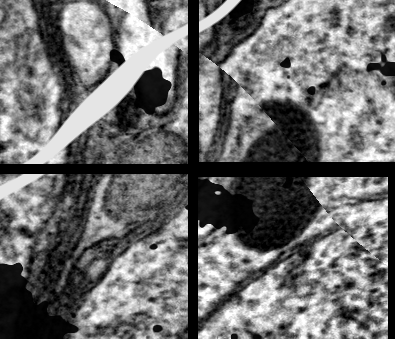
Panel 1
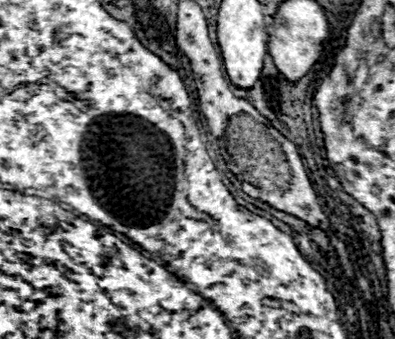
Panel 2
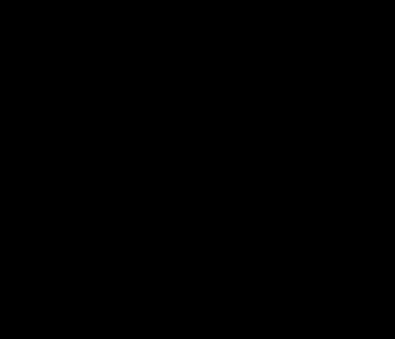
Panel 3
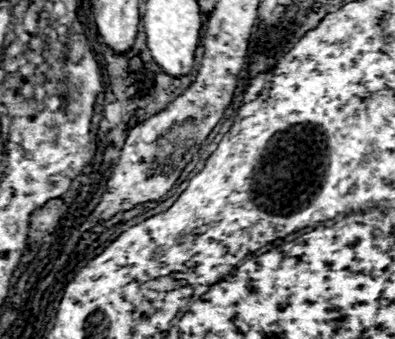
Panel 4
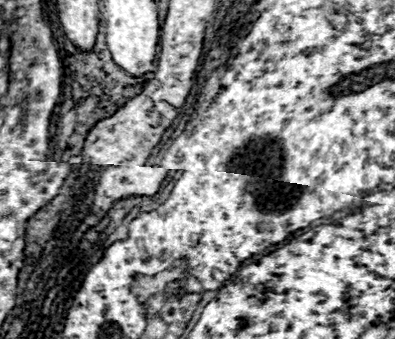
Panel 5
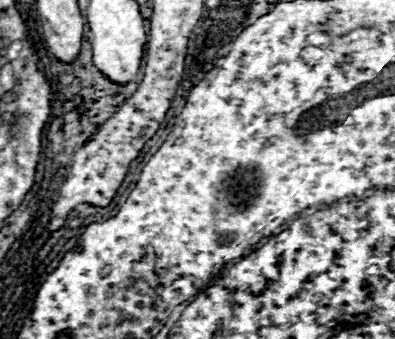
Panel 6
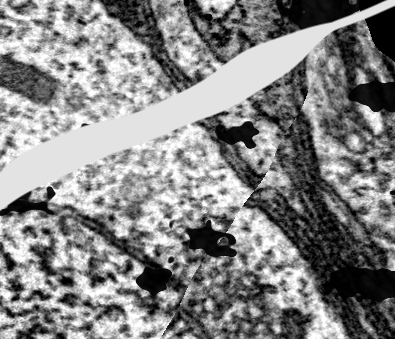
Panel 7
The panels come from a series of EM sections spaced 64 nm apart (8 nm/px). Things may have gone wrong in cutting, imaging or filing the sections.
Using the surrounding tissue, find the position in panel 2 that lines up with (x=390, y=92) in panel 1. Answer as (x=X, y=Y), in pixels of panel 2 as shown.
(x=4, y=97)

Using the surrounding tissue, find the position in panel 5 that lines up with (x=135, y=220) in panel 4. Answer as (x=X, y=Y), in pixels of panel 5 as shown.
(x=134, y=220)

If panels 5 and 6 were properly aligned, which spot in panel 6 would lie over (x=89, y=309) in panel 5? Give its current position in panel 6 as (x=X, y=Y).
(x=44, y=322)

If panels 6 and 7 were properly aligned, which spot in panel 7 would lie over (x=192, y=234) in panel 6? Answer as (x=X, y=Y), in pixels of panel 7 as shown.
(x=163, y=204)

